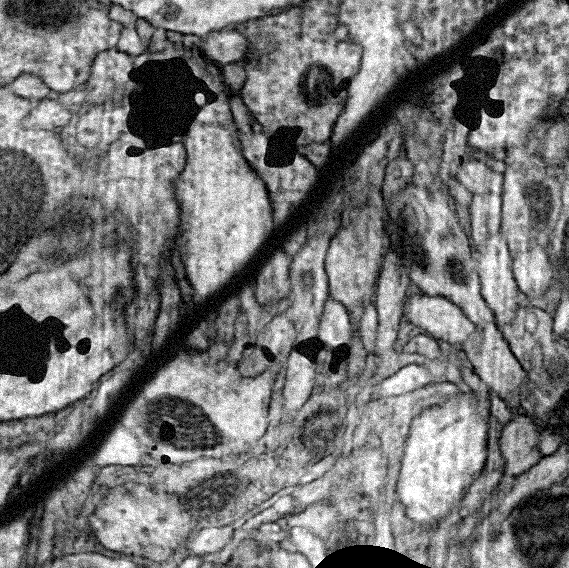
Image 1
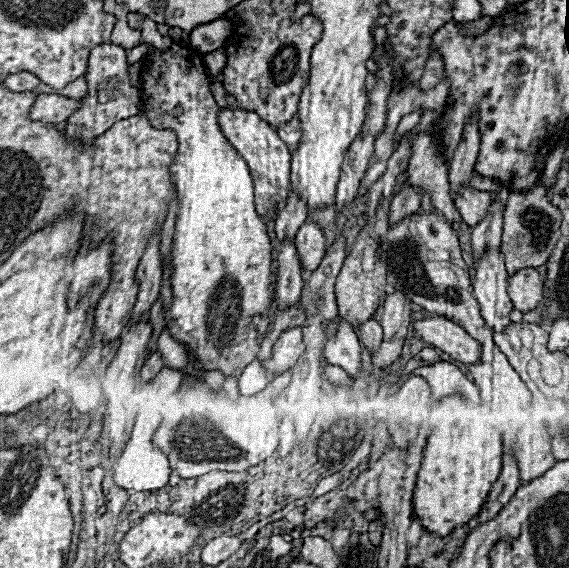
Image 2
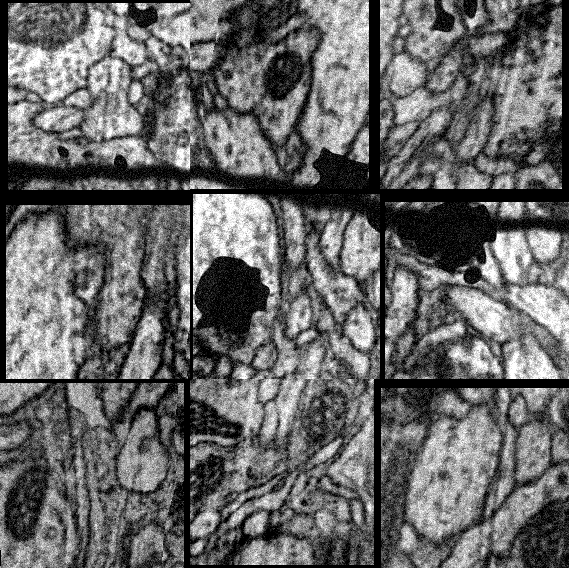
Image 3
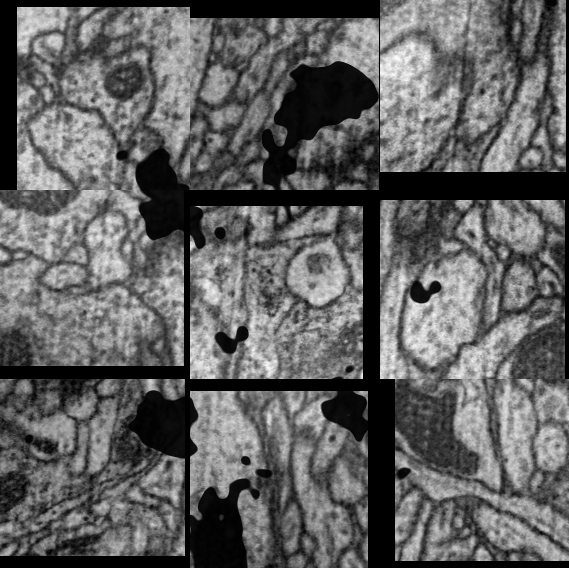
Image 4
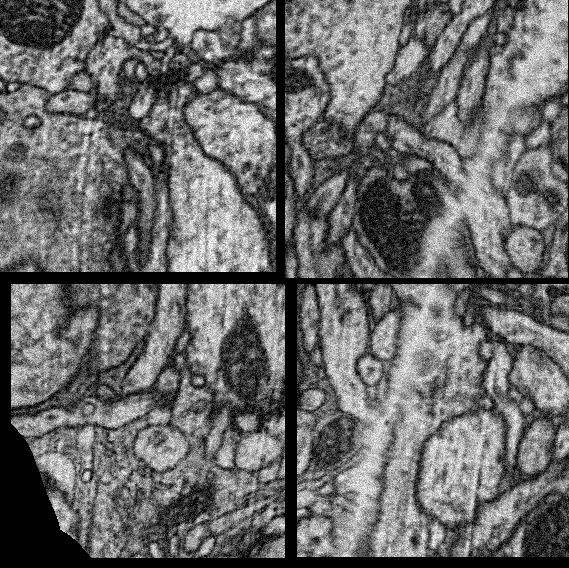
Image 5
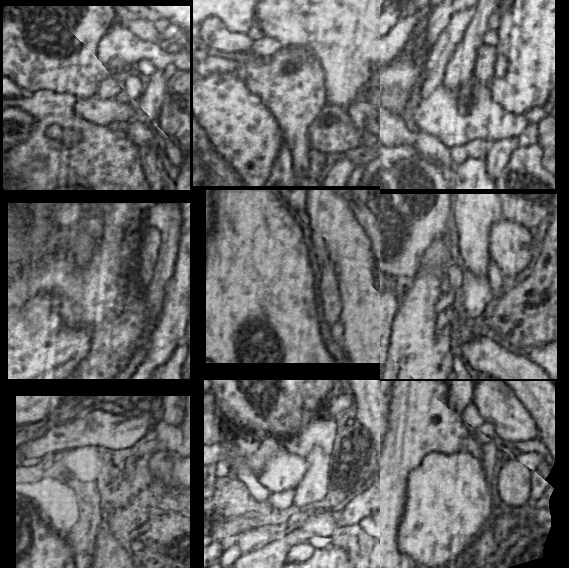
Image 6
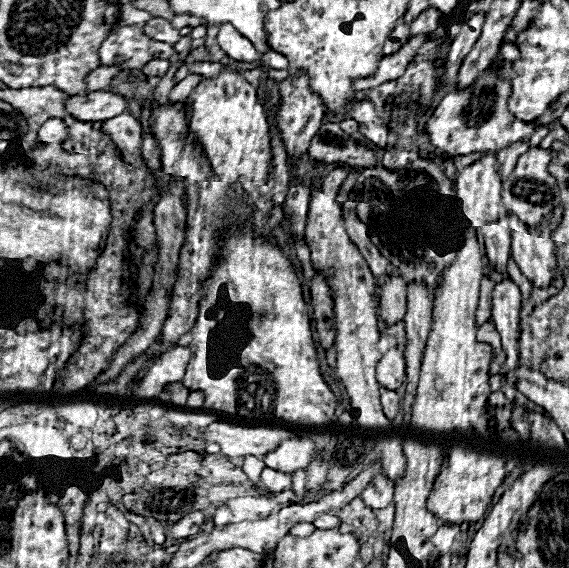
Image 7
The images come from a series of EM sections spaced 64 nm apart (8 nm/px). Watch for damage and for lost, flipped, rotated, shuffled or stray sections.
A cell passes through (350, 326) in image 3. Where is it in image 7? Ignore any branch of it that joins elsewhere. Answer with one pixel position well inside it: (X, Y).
(391, 402)

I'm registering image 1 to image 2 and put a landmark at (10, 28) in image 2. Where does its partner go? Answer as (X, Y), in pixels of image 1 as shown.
(11, 33)

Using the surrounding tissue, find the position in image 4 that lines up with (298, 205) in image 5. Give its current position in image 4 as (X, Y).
(291, 415)

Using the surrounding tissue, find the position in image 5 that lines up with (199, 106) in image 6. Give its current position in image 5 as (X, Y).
(190, 115)

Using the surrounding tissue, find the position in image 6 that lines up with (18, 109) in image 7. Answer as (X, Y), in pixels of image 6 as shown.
(38, 111)

